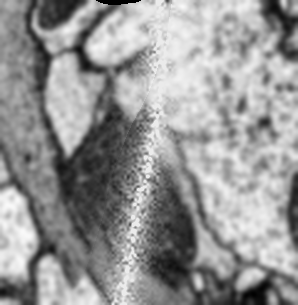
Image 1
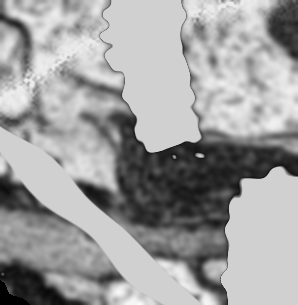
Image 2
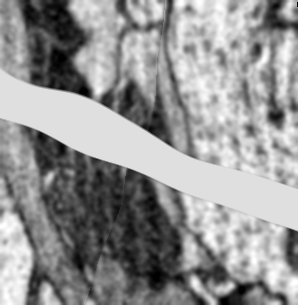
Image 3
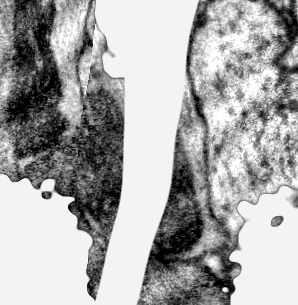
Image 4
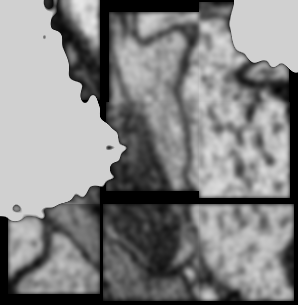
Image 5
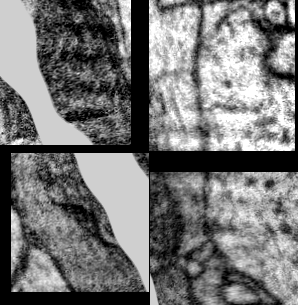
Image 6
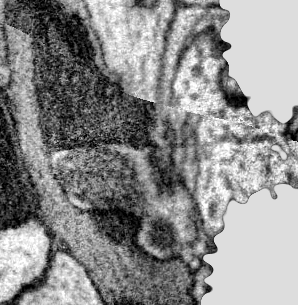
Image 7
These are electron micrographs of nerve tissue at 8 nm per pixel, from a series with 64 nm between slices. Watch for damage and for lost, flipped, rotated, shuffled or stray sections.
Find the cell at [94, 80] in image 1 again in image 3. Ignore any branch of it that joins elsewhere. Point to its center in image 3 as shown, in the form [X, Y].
[102, 16]

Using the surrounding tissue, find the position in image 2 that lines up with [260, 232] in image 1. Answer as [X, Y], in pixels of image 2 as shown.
[294, 98]

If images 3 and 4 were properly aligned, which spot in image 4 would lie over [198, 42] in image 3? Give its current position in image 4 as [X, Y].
[220, 58]

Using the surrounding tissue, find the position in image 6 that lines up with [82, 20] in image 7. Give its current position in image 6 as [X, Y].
[114, 5]

